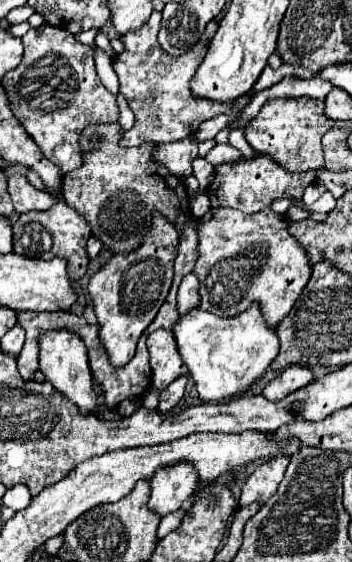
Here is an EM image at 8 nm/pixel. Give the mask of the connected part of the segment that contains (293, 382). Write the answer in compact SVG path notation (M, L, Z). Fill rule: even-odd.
M289 366L279 376L275 376L263 390L263 396L267 400L281 400L287 394L299 390L301 386L307 386L313 382L313 372L305 366Z

